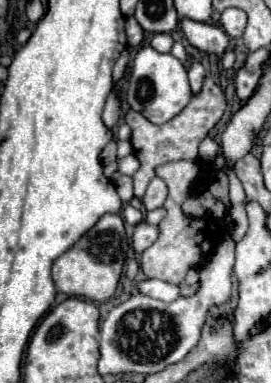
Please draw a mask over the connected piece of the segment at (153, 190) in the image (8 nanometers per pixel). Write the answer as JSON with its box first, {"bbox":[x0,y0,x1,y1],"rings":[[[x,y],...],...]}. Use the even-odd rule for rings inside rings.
{"bbox":[142,177,168,211],"rings":[[[154,177],[146,189],[146,195],[142,197],[142,203],[146,207],[146,211],[154,211],[158,207],[164,205],[164,199],[168,195],[168,187],[160,177]]]}

